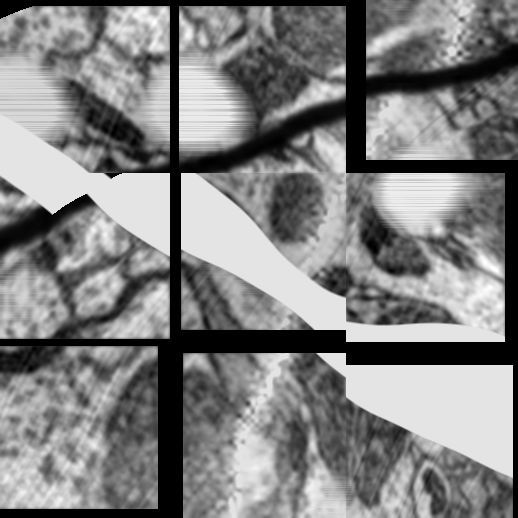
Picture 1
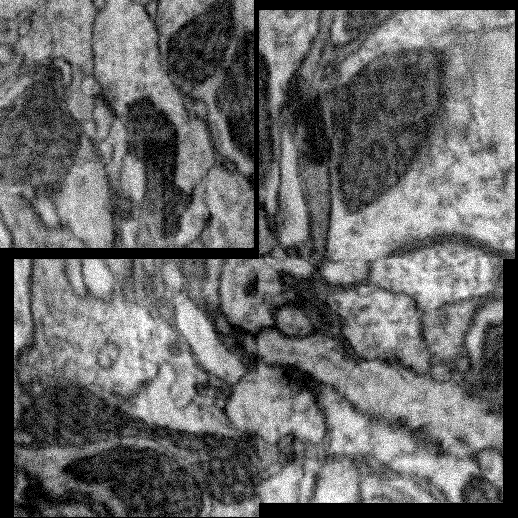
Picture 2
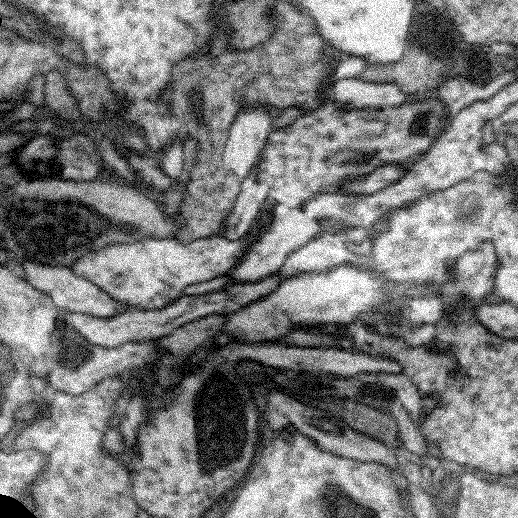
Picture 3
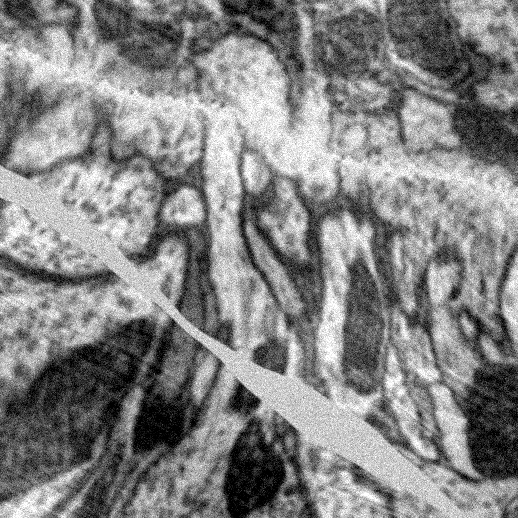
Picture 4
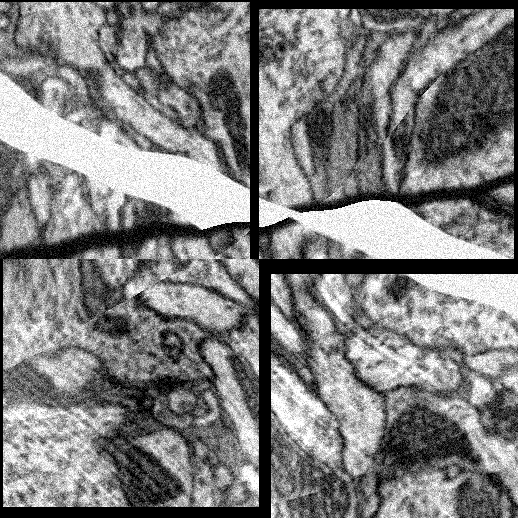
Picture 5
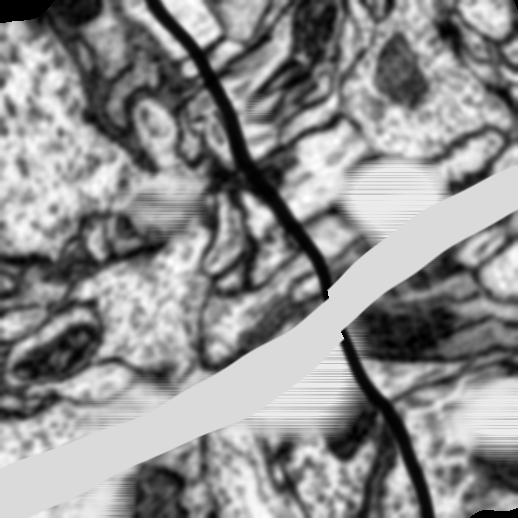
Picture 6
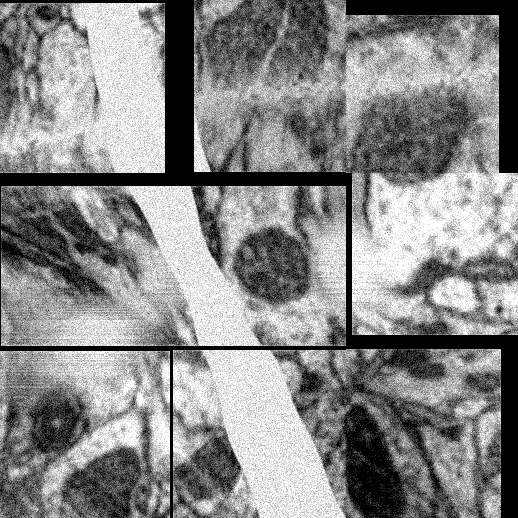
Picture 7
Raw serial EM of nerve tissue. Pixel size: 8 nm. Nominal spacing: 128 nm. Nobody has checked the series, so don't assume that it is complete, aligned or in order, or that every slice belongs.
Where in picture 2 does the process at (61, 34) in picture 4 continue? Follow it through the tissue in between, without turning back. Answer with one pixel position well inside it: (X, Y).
(445, 328)

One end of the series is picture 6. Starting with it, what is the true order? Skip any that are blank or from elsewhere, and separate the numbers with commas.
6, 3, 5, 4, 2, 1, 7

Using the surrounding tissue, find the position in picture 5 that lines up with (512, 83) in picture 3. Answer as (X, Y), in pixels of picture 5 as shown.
(14, 64)

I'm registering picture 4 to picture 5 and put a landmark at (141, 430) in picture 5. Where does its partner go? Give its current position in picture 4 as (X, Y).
(411, 70)

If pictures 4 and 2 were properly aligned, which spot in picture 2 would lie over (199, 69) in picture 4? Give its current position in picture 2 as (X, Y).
(339, 408)

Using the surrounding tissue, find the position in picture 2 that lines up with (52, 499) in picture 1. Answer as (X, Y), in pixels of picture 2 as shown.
(479, 112)

